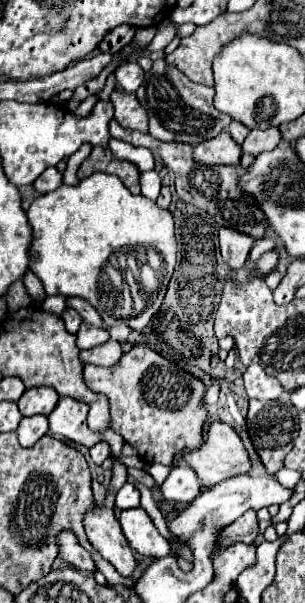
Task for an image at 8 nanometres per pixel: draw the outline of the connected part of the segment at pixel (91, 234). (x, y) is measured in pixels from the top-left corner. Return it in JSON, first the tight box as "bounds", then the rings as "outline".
{"bounds":[27,172,175,330],"outline":[[[95,172],[83,180],[79,180],[77,186],[61,186],[55,192],[41,194],[33,200],[33,204],[27,210],[27,220],[33,226],[33,244],[31,254],[35,256],[31,262],[31,270],[39,276],[39,280],[45,286],[47,296],[63,294],[63,296],[81,296],[93,304],[93,308],[99,310],[101,318],[107,326],[121,326],[127,324],[133,330],[143,330],[151,316],[157,312],[157,306],[139,306],[139,298],[131,298],[131,294],[125,294],[127,290],[121,290],[123,294],[117,300],[101,300],[101,294],[97,290],[97,278],[101,272],[103,262],[109,258],[109,254],[123,246],[149,246],[155,248],[165,264],[167,270],[173,270],[175,266],[175,228],[173,228],[173,216],[169,210],[159,210],[159,206],[145,198],[145,196],[133,196],[125,184],[117,176],[109,176],[103,172]]]}

